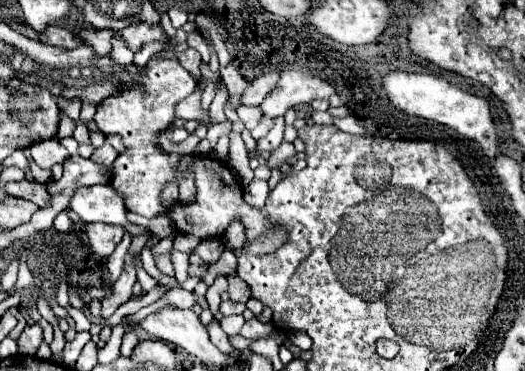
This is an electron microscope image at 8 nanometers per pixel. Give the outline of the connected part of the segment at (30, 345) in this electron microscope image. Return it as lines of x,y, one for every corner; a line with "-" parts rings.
38,323
26,327
18,339
18,353
24,353
24,355
34,355
36,349
40,347
42,343
42,327

